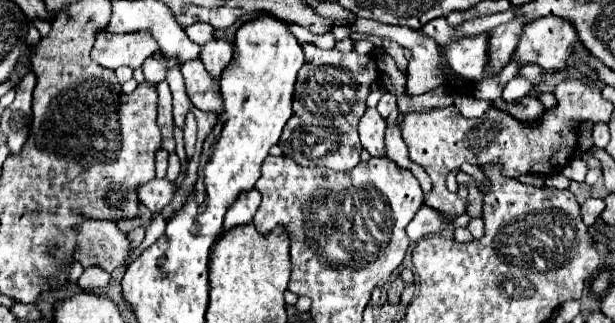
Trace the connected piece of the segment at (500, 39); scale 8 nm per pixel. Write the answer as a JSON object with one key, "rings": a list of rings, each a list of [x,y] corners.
{"rings":[[[512,20],[506,26],[498,26],[494,30],[490,30],[490,66],[488,66],[488,78],[498,74],[508,62],[510,56],[520,40],[520,32],[522,32],[522,22]]]}

